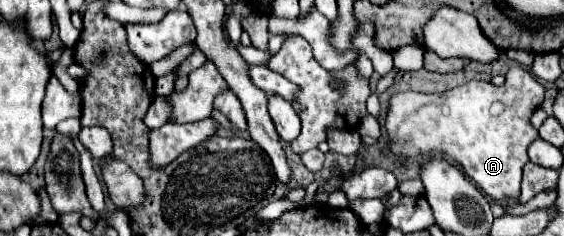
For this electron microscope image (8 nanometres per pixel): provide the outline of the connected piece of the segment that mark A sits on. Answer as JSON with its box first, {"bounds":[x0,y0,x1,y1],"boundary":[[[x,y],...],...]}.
{"bounds":[383,65,545,199],"boundary":[[[513,65],[501,87],[489,81],[469,81],[461,87],[443,93],[393,93],[385,117],[385,131],[389,135],[383,155],[395,165],[403,165],[407,159],[415,159],[423,153],[449,155],[461,171],[491,199],[515,199],[521,189],[523,165],[529,161],[527,147],[539,139],[539,131],[531,125],[531,115],[543,105],[545,87],[521,65]]]}

